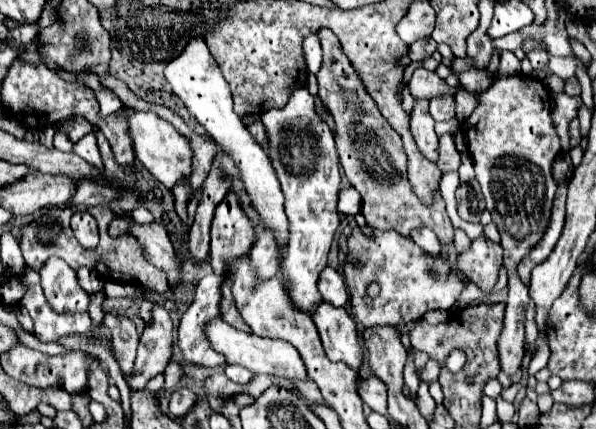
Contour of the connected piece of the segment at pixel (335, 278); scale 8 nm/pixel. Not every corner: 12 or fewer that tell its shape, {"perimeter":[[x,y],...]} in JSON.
{"perimeter":[[327,266],[319,274],[319,294],[333,306],[345,306],[343,276]]}

